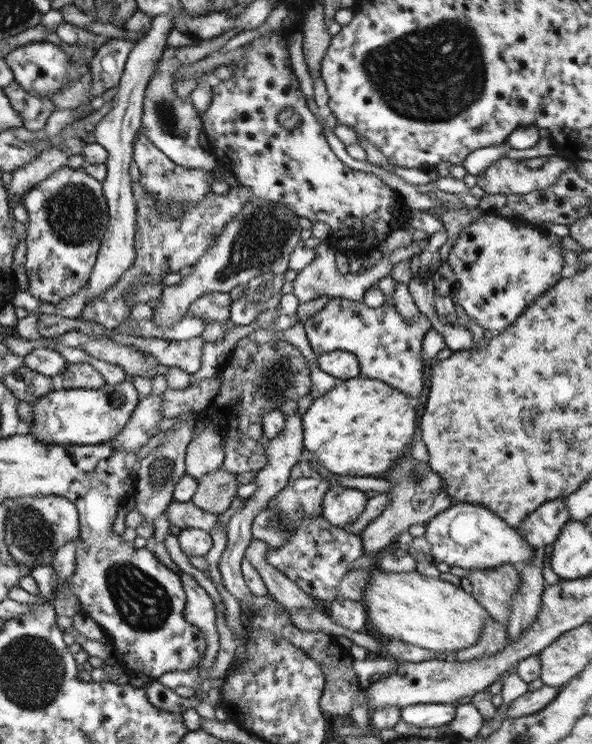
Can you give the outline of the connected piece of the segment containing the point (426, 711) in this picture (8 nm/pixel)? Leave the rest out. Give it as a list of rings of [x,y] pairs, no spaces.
[[[449,704],[412,705],[401,709],[399,719],[417,728],[443,726],[455,716],[455,708]]]

